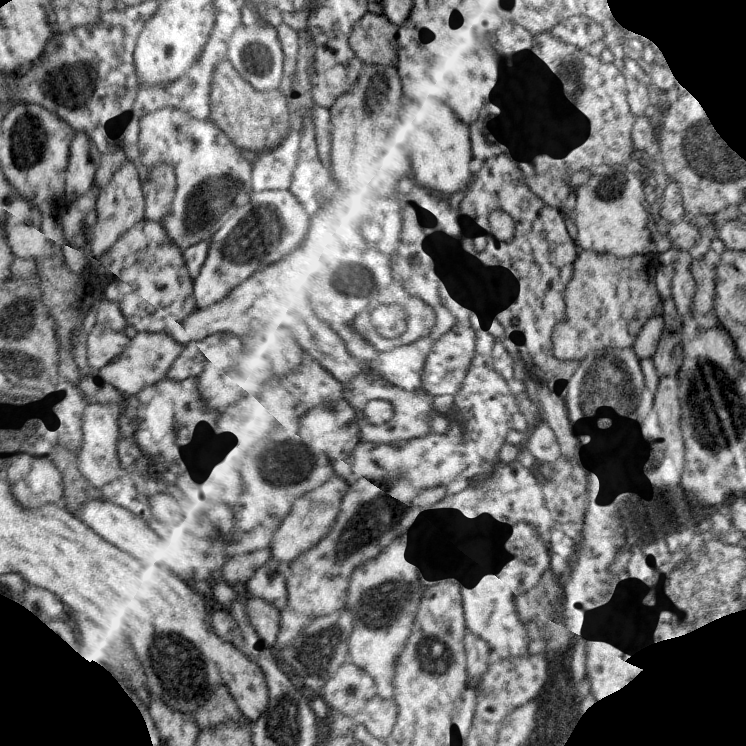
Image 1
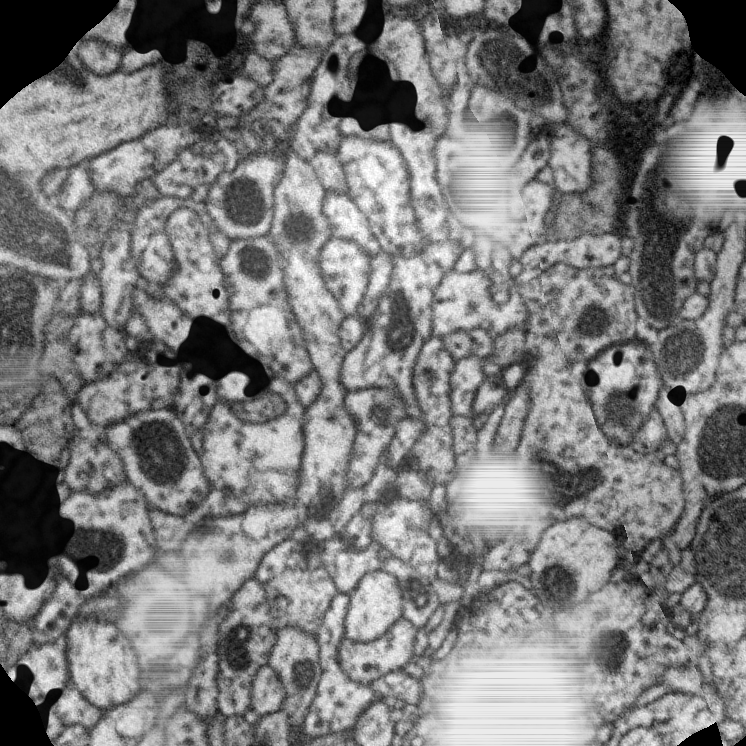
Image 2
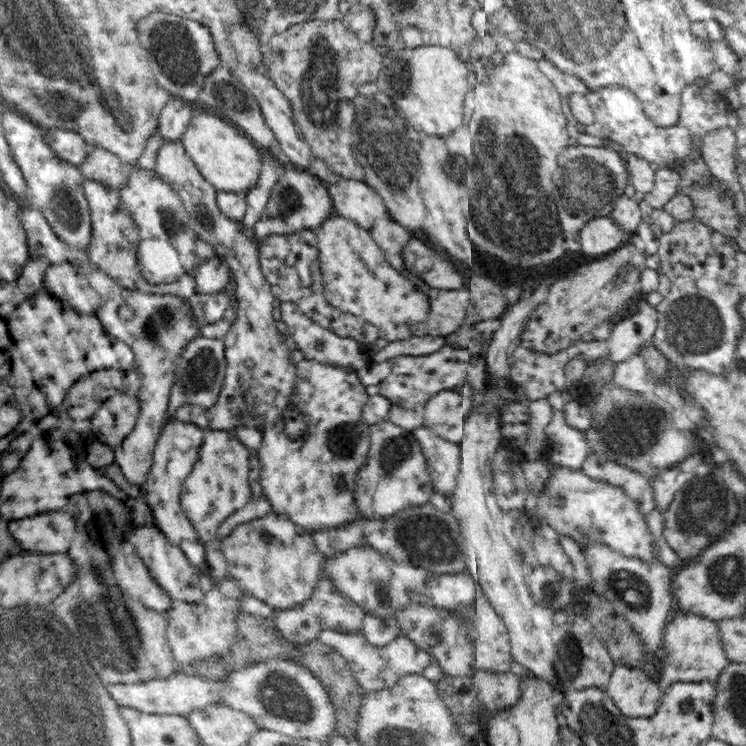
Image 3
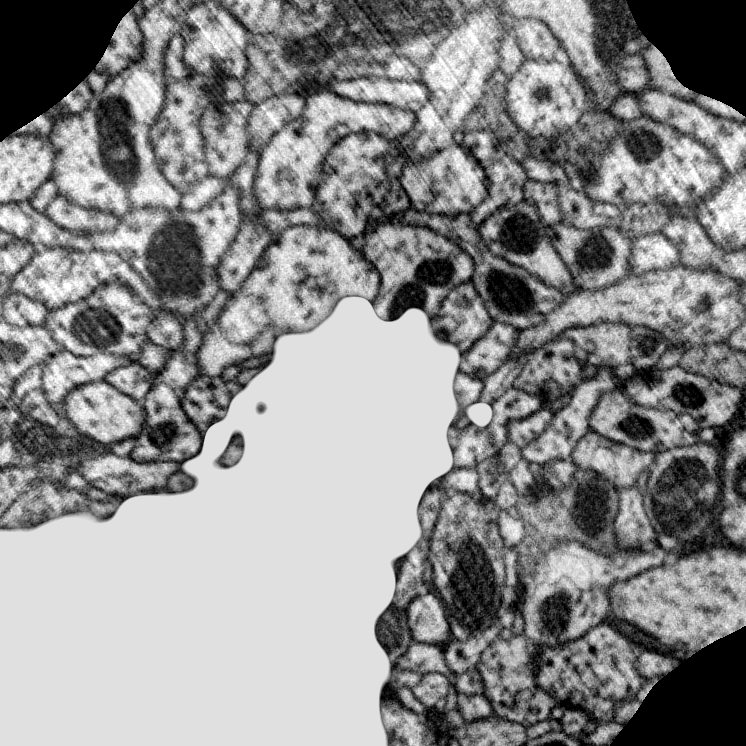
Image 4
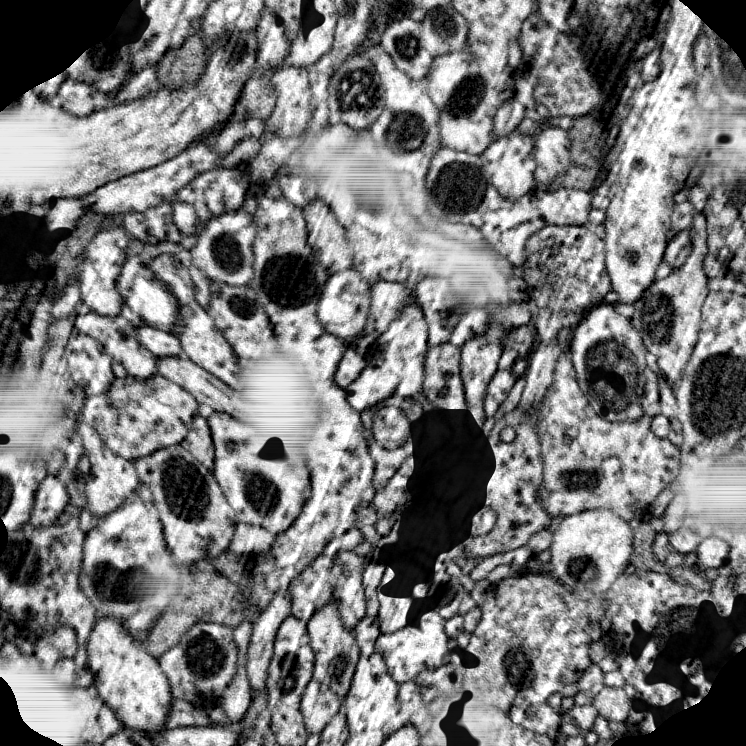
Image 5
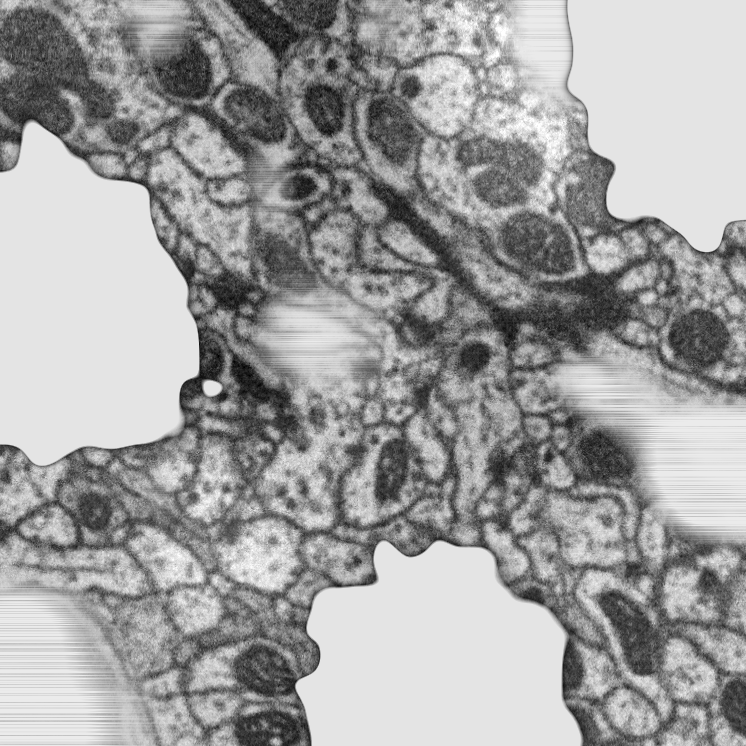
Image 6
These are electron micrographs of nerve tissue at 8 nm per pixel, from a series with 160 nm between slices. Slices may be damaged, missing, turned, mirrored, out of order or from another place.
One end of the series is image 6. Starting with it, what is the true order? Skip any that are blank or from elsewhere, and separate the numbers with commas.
6, 3, 4, 2, 5, 1

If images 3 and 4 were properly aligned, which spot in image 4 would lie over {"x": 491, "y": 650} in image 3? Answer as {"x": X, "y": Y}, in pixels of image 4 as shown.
{"x": 638, "y": 258}

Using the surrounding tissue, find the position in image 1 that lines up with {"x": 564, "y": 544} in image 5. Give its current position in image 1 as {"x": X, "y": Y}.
{"x": 587, "y": 218}

